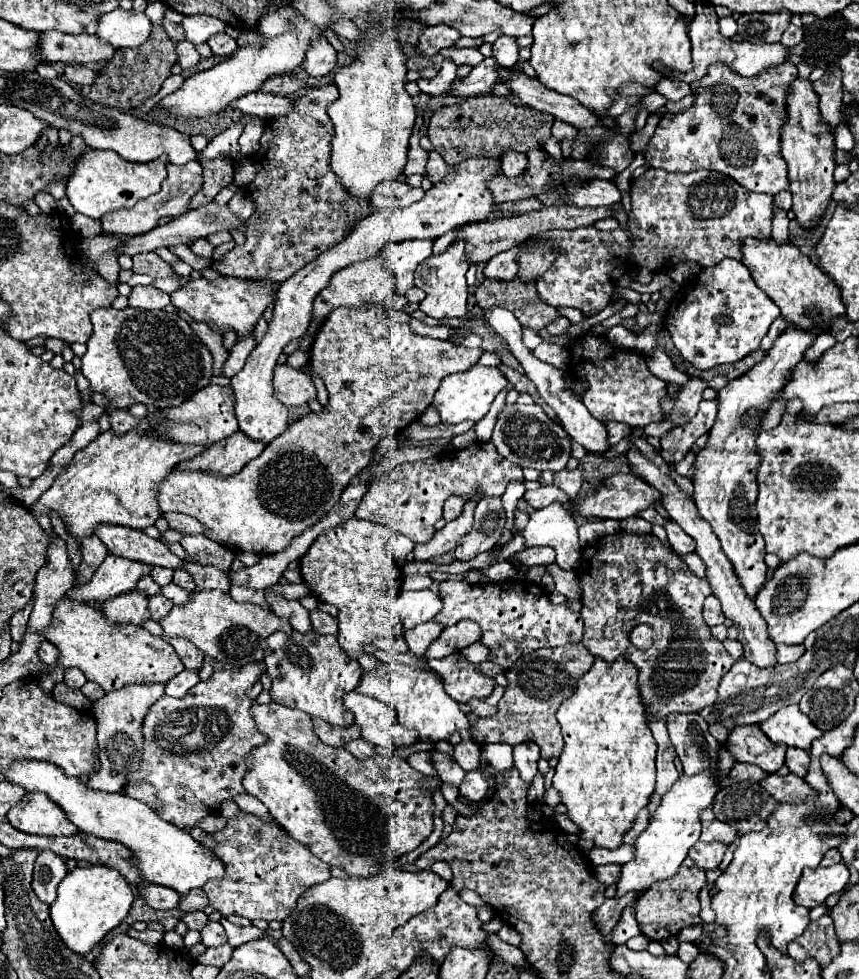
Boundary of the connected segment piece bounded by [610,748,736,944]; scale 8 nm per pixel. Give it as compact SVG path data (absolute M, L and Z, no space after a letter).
M722 748L720 752L720 760L716 764L716 770L708 770L696 776L680 776L674 786L666 792L666 796L662 798L654 818L650 820L648 828L638 836L634 848L636 848L636 856L632 862L626 862L622 866L622 878L618 882L616 888L616 896L614 898L622 898L624 894L636 894L634 902L626 906L626 912L622 912L616 928L612 930L612 942L614 944L626 944L632 936L640 934L638 928L638 920L634 920L634 908L638 898L642 896L642 892L646 892L646 888L650 888L650 884L658 882L658 880L668 880L670 876L674 876L678 872L678 866L682 864L682 860L688 856L688 850L692 844L698 842L702 826L698 820L700 810L704 810L706 806L712 804L714 796L716 796L716 786L714 786L714 778L718 772L718 776L728 776L730 768L734 766L734 756L726 752L726 748Z

